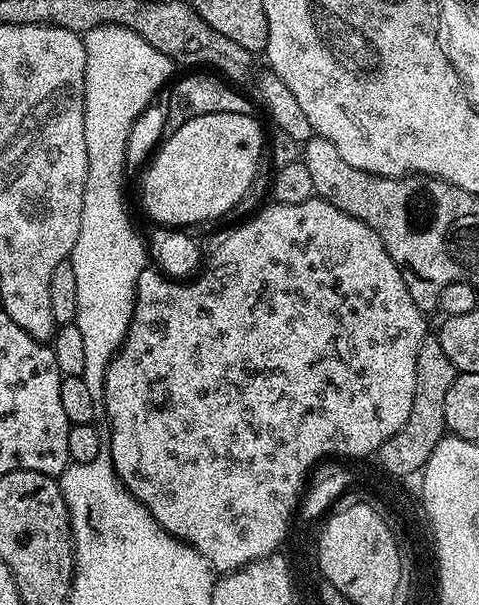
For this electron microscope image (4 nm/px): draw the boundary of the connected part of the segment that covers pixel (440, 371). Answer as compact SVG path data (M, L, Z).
M429 336L422 340L422 348L418 348L418 364L416 365L416 391L414 392L414 408L410 408L410 420L406 420L406 424L402 424L402 428L398 432L394 432L394 436L390 436L390 440L386 440L381 444L380 449L383 451L384 465L388 469L396 471L398 477L404 475L404 471L419 469L423 471L424 465L430 460L430 452L434 452L434 448L439 444L441 438L445 437L446 427L444 424L444 405L446 404L446 392L450 392L450 384L454 384L458 371L454 364L450 364L450 359L446 356L446 352L442 352L442 344L439 337Z

